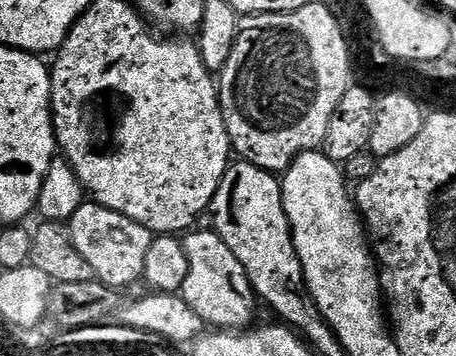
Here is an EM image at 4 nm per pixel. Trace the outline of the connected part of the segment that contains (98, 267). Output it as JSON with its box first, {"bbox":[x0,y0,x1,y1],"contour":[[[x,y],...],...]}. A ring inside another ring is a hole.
{"bbox":[69,203,153,291],"contour":[[[84,203],[70,219],[69,228],[73,247],[81,251],[85,263],[93,267],[95,280],[110,289],[123,291],[126,285],[131,285],[142,278],[145,271],[145,258],[149,256],[149,247],[153,234],[141,223],[121,215],[104,205]]]}

